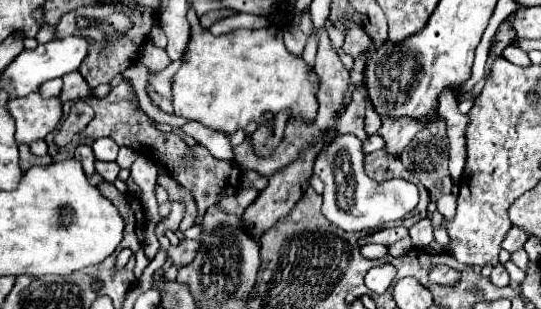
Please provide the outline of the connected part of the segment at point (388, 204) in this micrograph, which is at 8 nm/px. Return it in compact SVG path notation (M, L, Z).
M355 135L335 137L315 159L313 173L325 183L323 191L323 215L343 231L371 231L385 223L403 219L419 201L415 183L403 179L391 179L377 183L363 171L361 141Z

